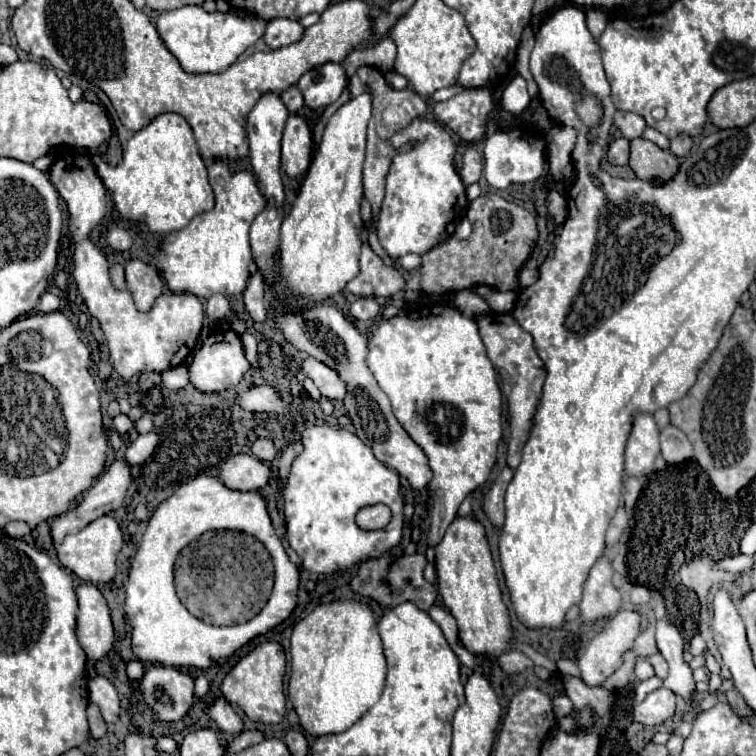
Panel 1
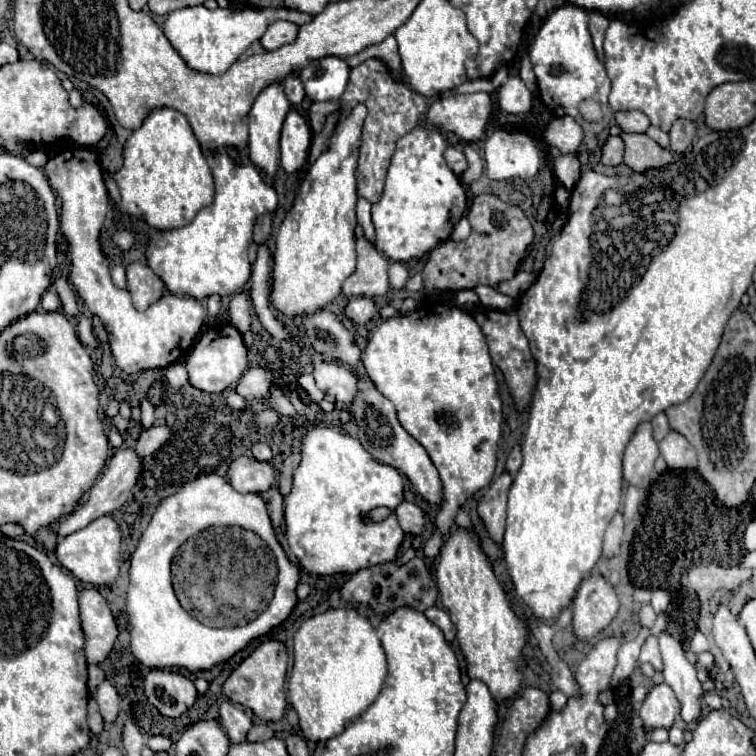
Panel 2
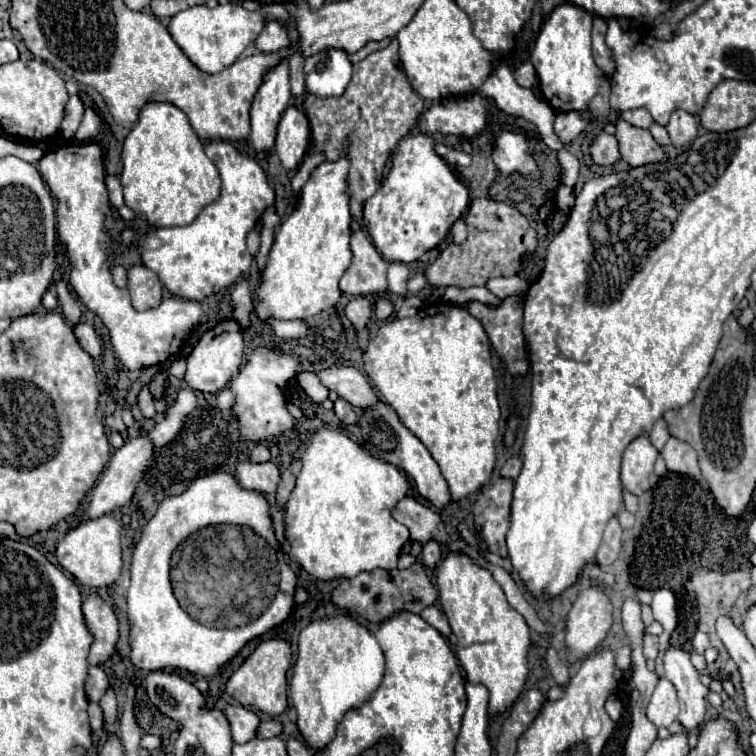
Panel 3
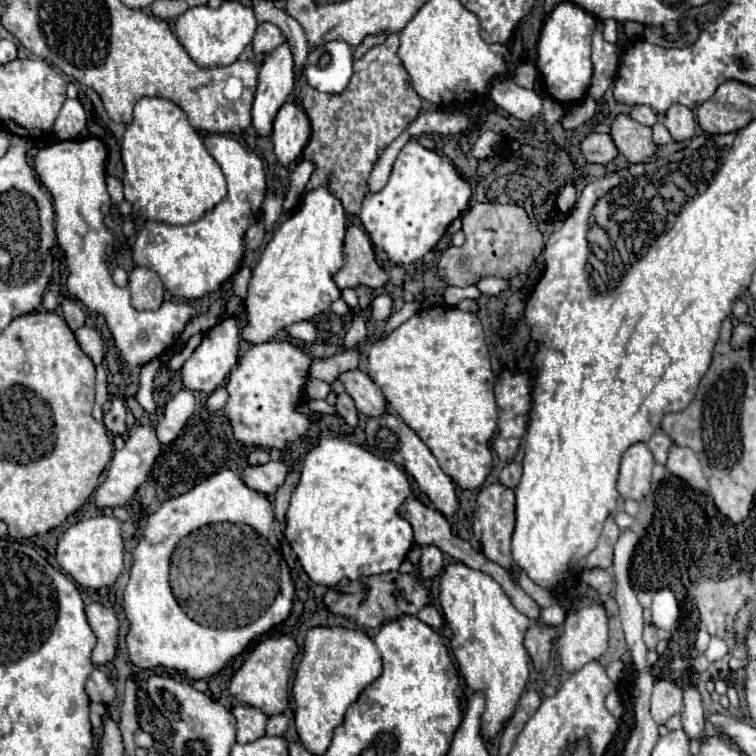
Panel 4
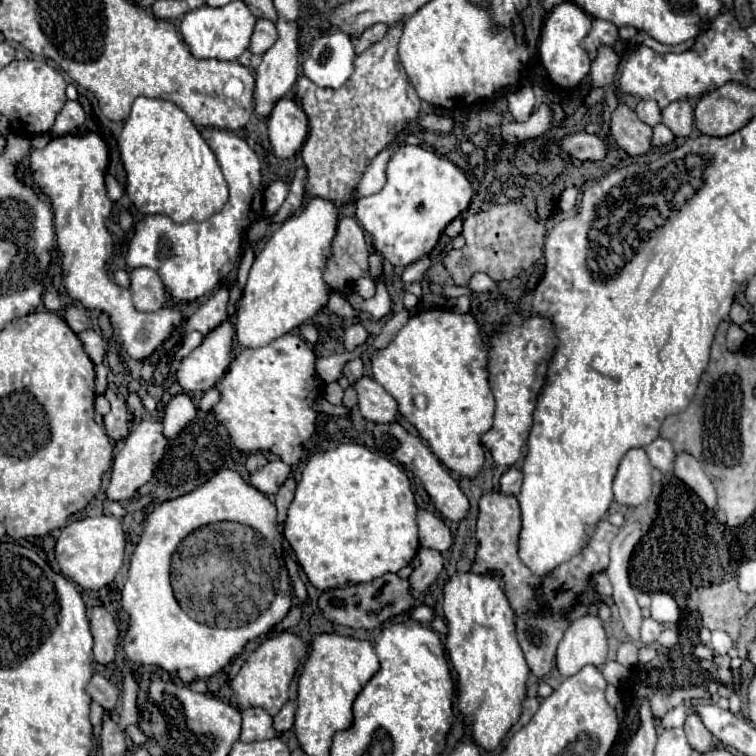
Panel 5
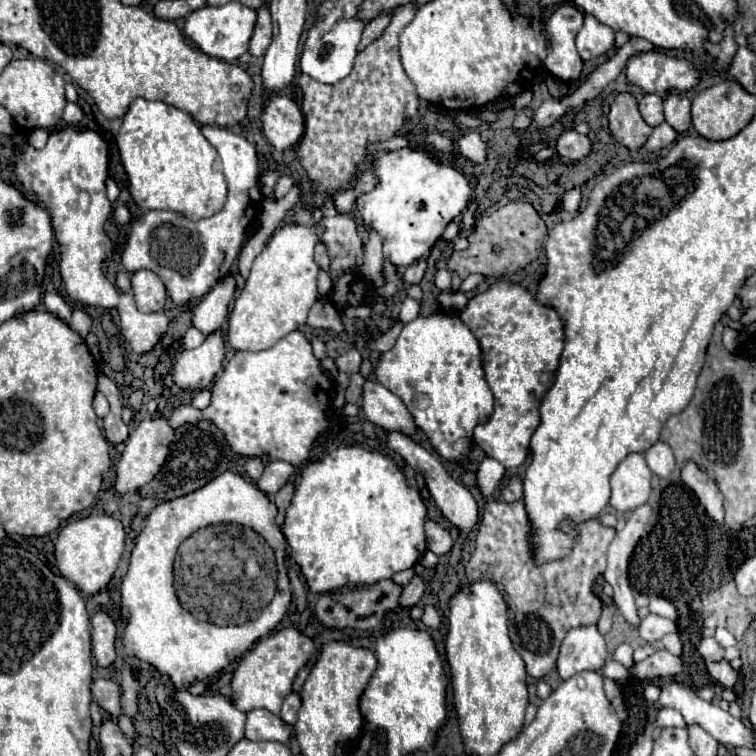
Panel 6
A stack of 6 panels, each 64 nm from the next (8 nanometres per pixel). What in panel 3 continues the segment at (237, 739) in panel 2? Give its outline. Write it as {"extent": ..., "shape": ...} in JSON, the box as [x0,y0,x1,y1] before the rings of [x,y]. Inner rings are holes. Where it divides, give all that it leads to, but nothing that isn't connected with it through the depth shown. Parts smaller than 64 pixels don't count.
{"extent":[224,706,260,744],"shape":[[[228,706],[224,710],[224,714],[230,720],[230,728],[232,728],[232,738],[236,744],[244,744],[252,738],[256,738],[258,726],[260,726],[260,716],[244,706]]]}

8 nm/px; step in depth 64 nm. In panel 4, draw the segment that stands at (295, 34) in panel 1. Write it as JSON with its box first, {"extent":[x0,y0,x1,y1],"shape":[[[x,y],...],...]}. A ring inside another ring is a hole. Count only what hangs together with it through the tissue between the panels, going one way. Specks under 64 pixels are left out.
{"extent":[252,22,284,54],"shape":[[[264,22],[264,24],[258,24],[258,30],[252,40],[252,48],[254,48],[254,54],[268,54],[272,52],[272,48],[276,48],[282,42],[284,42],[284,34],[280,32],[280,28]]]}

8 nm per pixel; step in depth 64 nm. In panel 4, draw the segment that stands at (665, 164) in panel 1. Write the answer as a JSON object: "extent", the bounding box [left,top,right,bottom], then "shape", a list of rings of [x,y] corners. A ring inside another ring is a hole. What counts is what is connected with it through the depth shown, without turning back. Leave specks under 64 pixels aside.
{"extent":[610,114,656,162],"shape":[[[618,114],[612,122],[610,136],[622,156],[628,162],[644,162],[656,152],[656,144],[652,142],[652,128],[642,126],[632,120],[628,114]]]}

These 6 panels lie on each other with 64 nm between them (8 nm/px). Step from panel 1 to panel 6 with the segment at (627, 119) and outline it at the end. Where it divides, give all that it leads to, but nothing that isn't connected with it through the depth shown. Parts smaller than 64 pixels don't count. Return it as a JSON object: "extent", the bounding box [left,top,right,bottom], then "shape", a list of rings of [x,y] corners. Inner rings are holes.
{"extent":[640,94,664,126],"shape":[[[644,94],[640,100],[640,112],[646,124],[658,126],[664,122],[664,110],[662,110],[662,98],[656,94]]]}

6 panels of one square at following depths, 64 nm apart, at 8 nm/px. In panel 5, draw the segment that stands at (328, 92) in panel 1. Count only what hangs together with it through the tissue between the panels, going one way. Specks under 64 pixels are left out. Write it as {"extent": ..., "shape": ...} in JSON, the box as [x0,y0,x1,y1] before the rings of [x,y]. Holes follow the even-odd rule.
{"extent":[302,26,354,88],"shape":[[[330,26],[320,38],[314,38],[302,72],[322,88],[340,88],[354,70],[354,38],[336,26]]]}

